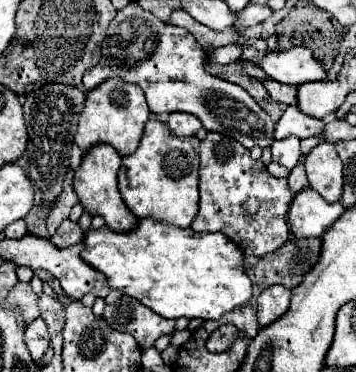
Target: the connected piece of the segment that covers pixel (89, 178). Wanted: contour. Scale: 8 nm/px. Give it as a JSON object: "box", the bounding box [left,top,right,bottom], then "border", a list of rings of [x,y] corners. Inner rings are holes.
{"box":[74,144,138,232],"border":[[[100,144],[100,148],[92,148],[92,152],[82,158],[82,164],[74,174],[74,190],[80,198],[80,204],[90,216],[102,216],[106,220],[106,226],[114,232],[130,232],[138,226],[138,218],[132,216],[132,212],[126,208],[116,186],[120,162],[122,156],[116,156],[112,148],[104,148],[104,144]]]}

